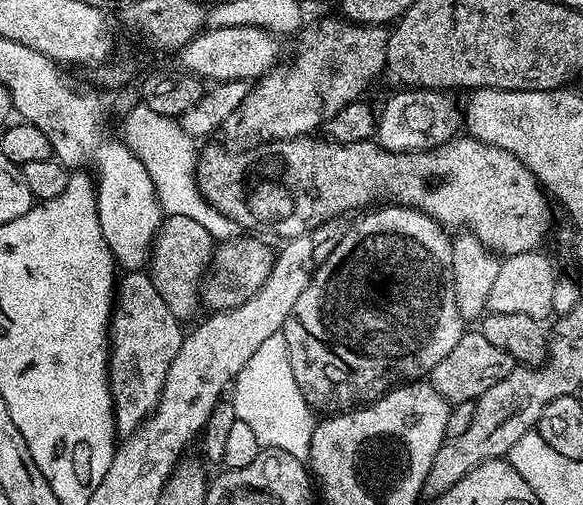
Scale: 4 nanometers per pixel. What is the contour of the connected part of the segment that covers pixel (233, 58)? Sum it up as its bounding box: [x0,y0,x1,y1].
[184,26,281,82]

